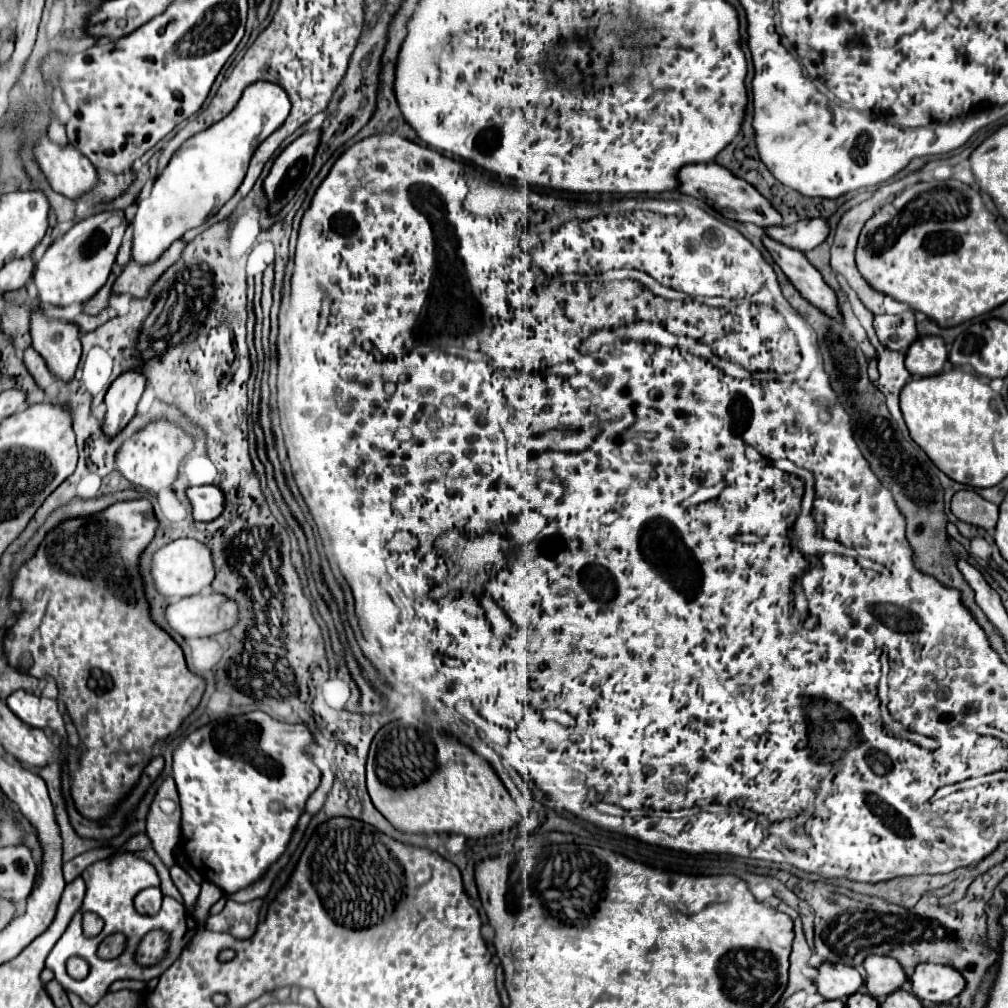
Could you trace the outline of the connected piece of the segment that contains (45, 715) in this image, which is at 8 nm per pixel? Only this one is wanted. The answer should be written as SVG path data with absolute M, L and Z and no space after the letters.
M16 690L14 694L10 694L6 704L28 726L42 728L42 730L50 728L54 734L64 736L64 720L56 700L34 696L24 690Z

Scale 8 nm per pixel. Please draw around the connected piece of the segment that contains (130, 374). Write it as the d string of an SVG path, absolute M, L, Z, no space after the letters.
M128 370L120 374L112 386L106 392L106 420L104 420L104 432L108 436L118 434L136 414L136 406L140 402L140 396L146 386L146 376L136 370Z

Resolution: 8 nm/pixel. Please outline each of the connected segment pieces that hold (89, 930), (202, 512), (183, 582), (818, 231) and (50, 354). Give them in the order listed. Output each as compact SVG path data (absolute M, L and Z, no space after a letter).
M91 912L83 914L83 921L85 922L85 935L89 937L98 935L104 926L103 920Z
M216 484L188 488L188 498L194 506L194 518L202 522L216 520L224 512L224 506L226 506L224 492Z
M192 538L174 540L154 554L152 574L154 574L154 582L156 582L158 592L164 594L168 600L178 600L178 598L184 598L184 596L200 594L214 580L212 552L206 544L192 540Z
M806 218L806 220L794 222L794 224L782 224L782 226L768 228L770 238L774 238L790 248L798 248L802 252L808 252L808 250L820 246L826 240L828 232L830 232L828 220L824 220L824 218Z
M42 308L30 312L32 346L42 354L58 380L70 380L80 362L80 328L74 322L52 318Z

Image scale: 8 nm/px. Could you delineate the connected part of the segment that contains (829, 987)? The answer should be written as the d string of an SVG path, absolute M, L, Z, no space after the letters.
M824 960L818 968L818 976L814 978L814 984L818 988L818 994L822 994L826 1000L836 1000L858 992L862 986L862 976L846 964L832 964Z

